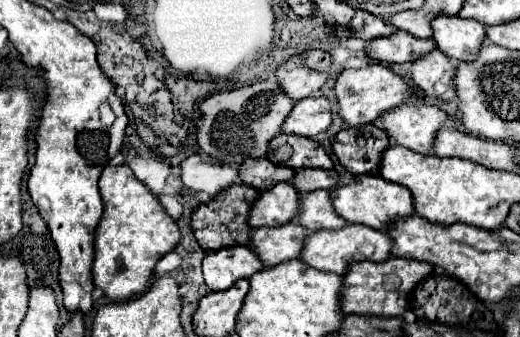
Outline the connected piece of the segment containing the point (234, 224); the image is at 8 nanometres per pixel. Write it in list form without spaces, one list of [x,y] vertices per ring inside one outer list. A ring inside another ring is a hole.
[[[236,183],[234,187],[220,191],[210,203],[200,205],[192,213],[192,231],[194,231],[196,239],[200,241],[200,247],[208,249],[208,251],[220,251],[224,247],[234,247],[234,245],[250,247],[252,229],[248,227],[248,215],[250,215],[250,207],[258,195],[260,195],[260,191],[256,191],[254,187]]]

